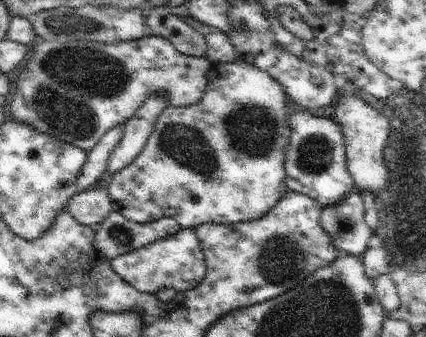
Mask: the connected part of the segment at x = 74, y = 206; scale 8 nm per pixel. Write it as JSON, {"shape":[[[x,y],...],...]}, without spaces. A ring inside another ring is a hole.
{"shape":[[[108,189],[76,192],[66,205],[69,213],[84,226],[99,226],[116,206],[108,196]]]}

